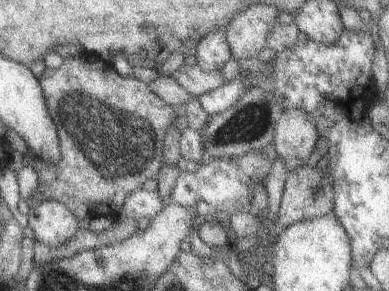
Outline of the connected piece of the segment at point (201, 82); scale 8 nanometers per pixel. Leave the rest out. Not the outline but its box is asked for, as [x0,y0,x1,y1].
[169,64,227,98]

